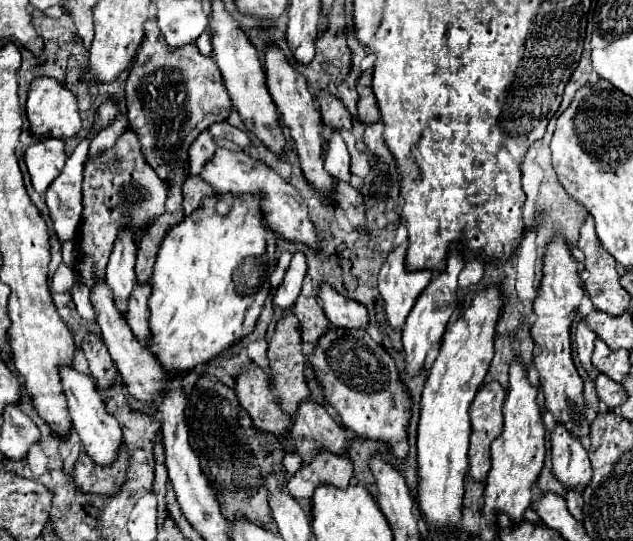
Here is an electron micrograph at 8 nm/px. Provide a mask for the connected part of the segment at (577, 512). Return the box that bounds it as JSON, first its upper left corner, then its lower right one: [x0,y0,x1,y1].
[566,489,584,523]

